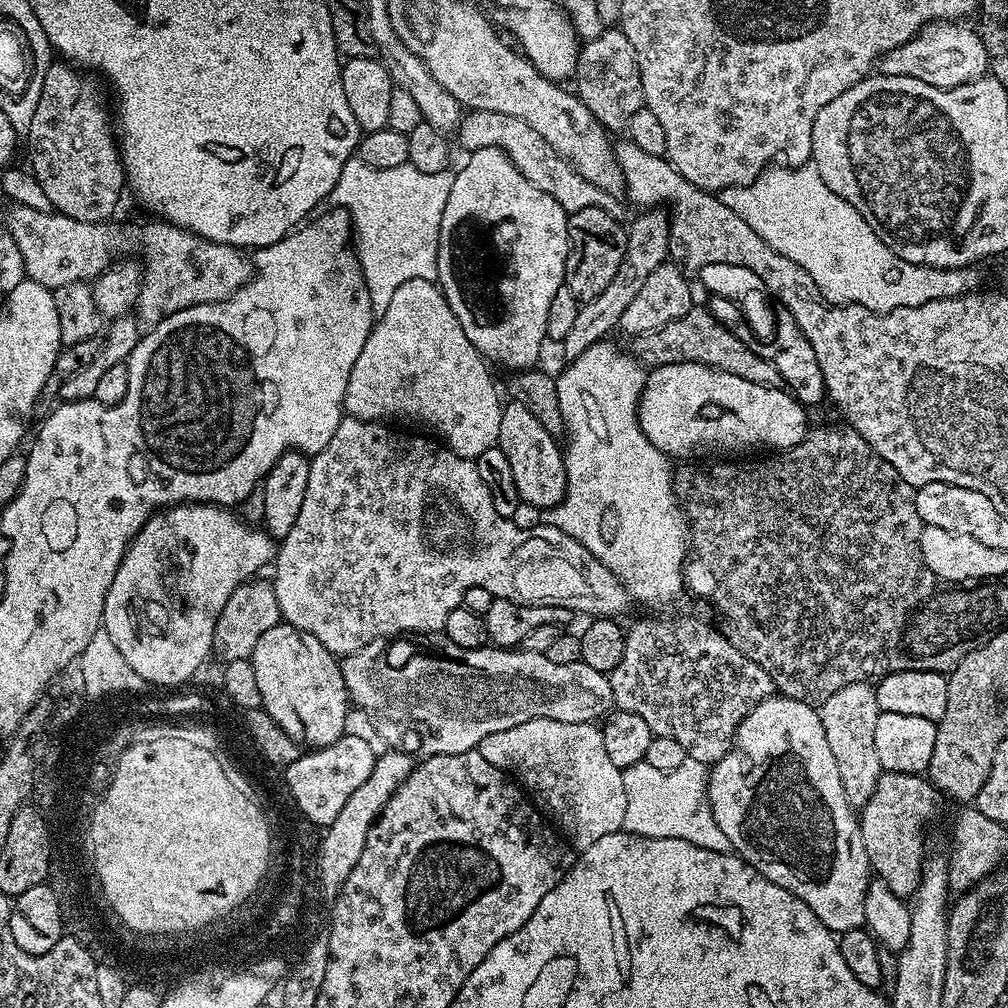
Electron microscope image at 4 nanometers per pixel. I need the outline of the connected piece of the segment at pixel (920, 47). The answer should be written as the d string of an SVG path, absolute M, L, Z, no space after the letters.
M933 22L925 24L915 36L902 46L885 52L878 61L878 68L885 76L918 78L939 88L953 88L969 84L989 71L986 46L979 31L963 28L960 22Z

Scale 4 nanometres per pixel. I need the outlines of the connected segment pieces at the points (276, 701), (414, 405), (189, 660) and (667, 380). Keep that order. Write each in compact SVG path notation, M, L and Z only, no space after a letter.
M275 624L266 630L266 634L262 634L262 638L258 638L258 646L254 646L250 659L254 666L254 679L258 682L258 694L262 694L260 707L270 714L270 718L274 718L274 722L278 722L278 726L282 726L282 730L286 730L286 734L290 734L290 738L311 750L330 746L346 735L347 728L344 727L348 724L350 705L348 687L344 681L346 672L340 669L341 661L326 650L314 634L306 634L306 630L298 630L293 624Z
M414 278L410 282L402 282L402 286L398 286L398 290L394 290L394 298L390 298L390 306L386 306L386 310L379 313L371 334L366 338L366 346L362 346L362 354L358 354L358 362L354 362L354 370L350 370L350 382L346 386L346 394L344 395L344 411L347 415L356 416L360 420L377 422L409 420L412 424L421 424L422 427L429 428L429 430L424 430L435 434L443 443L447 444L454 454L464 456L468 460L475 460L486 450L497 447L500 439L504 410L502 399L500 400L500 392L496 389L496 380L492 377L491 370L493 371L489 361L485 360L484 355L477 350L474 342L470 342L470 338L466 338L466 330L462 330L462 322L458 322L454 310L450 310L450 302L441 292L439 283Z
M178 504L169 507L167 510L161 510L147 520L144 529L132 539L132 543L128 546L128 553L122 558L122 562L118 566L118 570L114 574L114 582L110 582L110 590L104 599L104 619L102 628L109 632L110 641L117 646L119 653L126 662L130 664L135 673L140 674L149 685L154 684L184 684L200 667L204 664L204 659L209 655L213 655L214 649L214 626L218 622L218 614L222 614L222 606L226 606L226 602L230 602L230 594L234 594L234 590L243 584L245 580L255 577L259 568L264 568L273 563L274 557L278 551L277 545L271 536L263 530L255 532L252 526L249 526L239 515L236 516L235 511L229 510L227 507L219 504Z
M689 360L655 365L644 378L640 395L640 428L650 443L669 458L700 458L696 456L703 452L740 452L743 448L783 450L802 442L810 428L804 417L805 405L783 387L767 388L752 379Z

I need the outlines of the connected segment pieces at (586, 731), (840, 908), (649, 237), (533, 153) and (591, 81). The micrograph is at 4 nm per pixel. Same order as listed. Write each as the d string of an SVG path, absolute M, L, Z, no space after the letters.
M535 716L510 730L486 734L478 751L482 758L486 758L486 762L490 762L490 766L498 766L511 774L545 809L548 807L552 811L551 819L560 823L559 831L573 849L589 848L598 842L598 838L606 838L606 834L623 829L626 818L624 774L622 769L614 766L614 762L610 762L610 754L606 754L606 742L602 742L600 728L595 723L560 722L549 716Z
M773 694L767 700L761 700L759 704L754 705L748 711L746 718L738 726L736 735L732 738L732 748L711 769L708 778L708 807L712 809L714 822L718 822L722 834L726 834L729 849L735 855L741 856L747 864L754 866L754 870L758 870L758 874L770 878L770 882L782 886L782 890L790 890L790 894L802 898L802 902L806 902L806 906L810 906L810 910L814 910L814 914L818 914L822 926L829 928L833 934L865 927L866 890L870 883L870 869L866 850L862 846L860 822L842 786L842 778L838 774L834 754L830 754L830 742L826 742L824 737L819 711L811 703Z
M652 210L647 214L640 214L640 217L632 225L627 225L625 256L622 258L618 272L602 294L592 301L581 303L572 329L561 341L560 348L562 348L565 361L569 362L578 358L578 355L582 354L584 350L596 344L597 341L605 339L610 334L608 332L612 330L614 332L620 325L622 313L625 312L626 306L630 306L630 301L636 297L638 290L642 290L642 282L646 282L646 278L650 278L650 274L654 274L654 270L658 270L658 266L669 259L669 217L665 213L663 216L660 212L663 211Z
M468 110L459 117L459 132L460 140L468 147L468 150L497 148L505 152L520 173L534 186L538 186L538 190L550 194L550 198L558 201L564 207L565 212L571 214L585 210L586 207L600 207L606 212L619 213L620 204L611 193L603 192L598 186L586 182L586 178L579 176L556 153L554 146L550 146L550 142L546 142L546 138L542 138L542 134L538 134L538 130L526 126L526 122L522 122L510 114L498 114L490 110Z
M617 30L600 32L581 47L574 83L580 101L609 133L623 133L630 118L634 118L634 114L642 106L642 74L636 61L634 46L630 46L628 39Z

